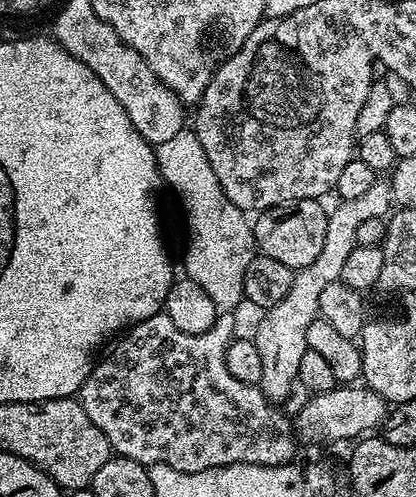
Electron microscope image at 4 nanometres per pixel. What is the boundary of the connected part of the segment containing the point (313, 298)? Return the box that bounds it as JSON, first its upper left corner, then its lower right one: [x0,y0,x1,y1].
[253,181,392,405]

